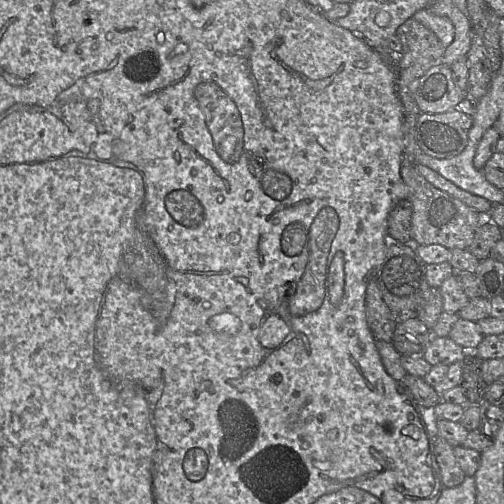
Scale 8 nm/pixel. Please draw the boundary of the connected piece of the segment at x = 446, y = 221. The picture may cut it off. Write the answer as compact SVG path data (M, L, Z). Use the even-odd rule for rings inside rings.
M402 163L400 174L409 188L409 200L413 206L410 237L414 245L440 244L449 250L468 249L476 229L484 217L475 209L446 192L436 188L416 170L416 163Z

